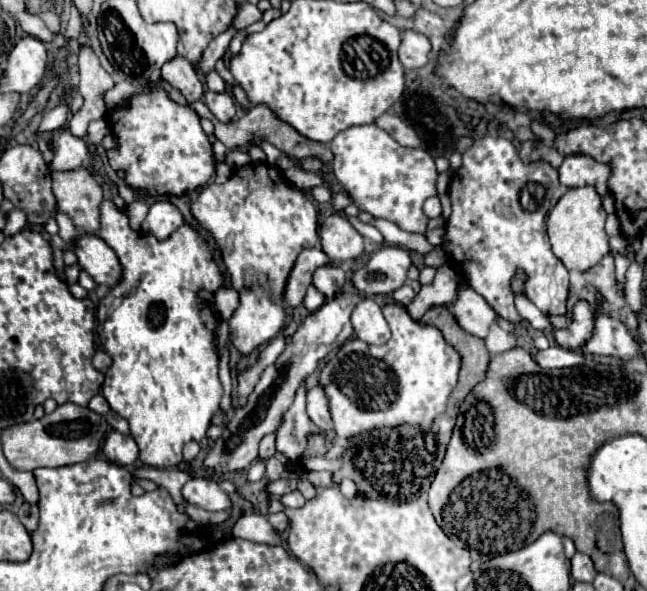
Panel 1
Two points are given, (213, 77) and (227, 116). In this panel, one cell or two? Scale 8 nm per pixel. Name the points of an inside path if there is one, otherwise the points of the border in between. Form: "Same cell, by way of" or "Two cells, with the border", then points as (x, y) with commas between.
Two cells, with the border (206, 89), (213, 91), (214, 93), (221, 94), (227, 93), (228, 91)

